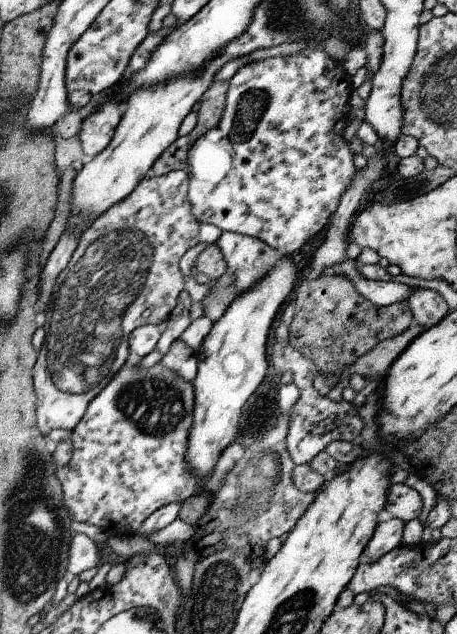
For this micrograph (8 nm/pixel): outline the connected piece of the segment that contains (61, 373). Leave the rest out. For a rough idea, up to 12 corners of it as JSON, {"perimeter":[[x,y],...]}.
{"perimeter":[[181,170],[79,238],[43,314],[43,436],[163,325],[199,243]]}

